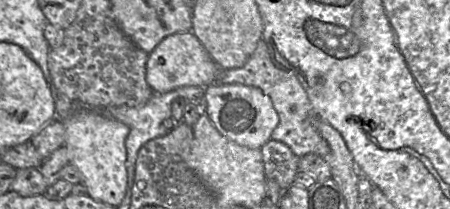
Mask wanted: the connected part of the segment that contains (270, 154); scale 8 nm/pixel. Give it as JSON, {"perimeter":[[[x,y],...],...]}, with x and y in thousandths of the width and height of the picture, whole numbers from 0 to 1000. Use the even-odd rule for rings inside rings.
{"perimeter":[[[607,665],[578,718],[591,856],[613,866],[627,904],[638,909],[653,876],[664,751],[636,689]]]}

